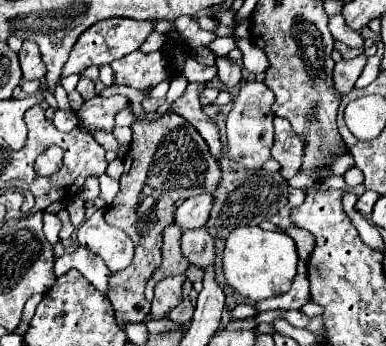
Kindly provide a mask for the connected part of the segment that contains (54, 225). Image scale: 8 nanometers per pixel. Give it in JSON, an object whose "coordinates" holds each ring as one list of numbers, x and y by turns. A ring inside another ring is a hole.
{"coordinates":[[44,214,44,236,52,246,56,246,60,242,60,238,58,238,60,228,62,228,62,222,58,220,56,214]]}

